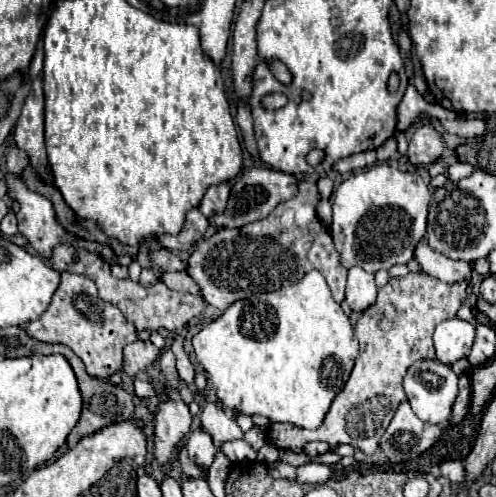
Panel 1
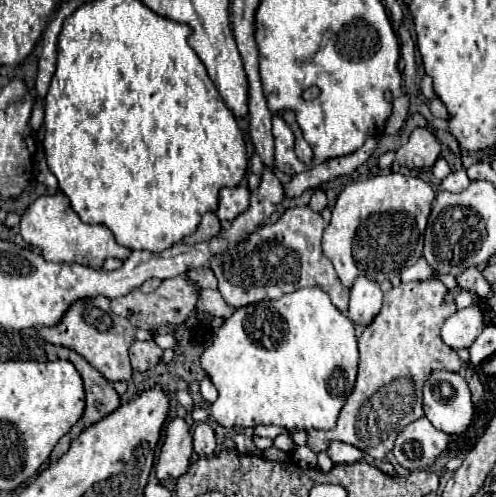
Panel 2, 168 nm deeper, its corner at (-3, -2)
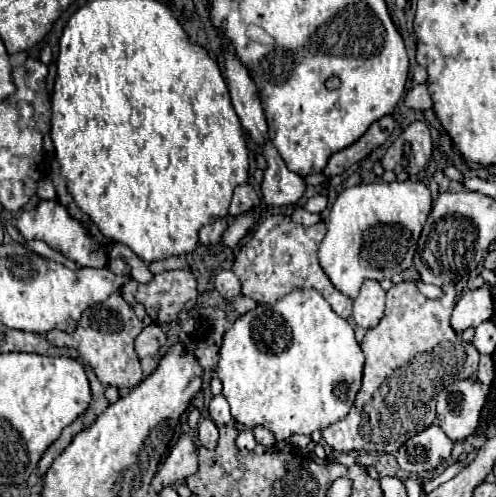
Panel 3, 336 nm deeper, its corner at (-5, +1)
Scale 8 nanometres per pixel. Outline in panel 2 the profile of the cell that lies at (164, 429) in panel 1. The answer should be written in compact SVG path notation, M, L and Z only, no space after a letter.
M175 417L167 423L165 429L165 443L161 447L159 459L157 459L157 479L177 479L189 469L189 459L193 453L191 445L191 431L185 423L185 419Z

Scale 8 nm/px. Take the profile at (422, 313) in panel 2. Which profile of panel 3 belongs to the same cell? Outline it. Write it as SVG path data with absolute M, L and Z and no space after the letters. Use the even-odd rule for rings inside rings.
M415 282L395 284L387 292L385 316L375 328L367 330L361 342L365 370L357 400L343 420L327 426L321 432L333 452L397 452L407 438L413 438L435 422L435 398L443 386L449 386L459 378L475 378L479 352L475 346L461 346L461 334L457 334L449 322L455 300L457 296L453 284L443 286L443 296L437 300L425 298L417 290ZM415 360L417 372L405 372L403 368L409 368L409 364Z

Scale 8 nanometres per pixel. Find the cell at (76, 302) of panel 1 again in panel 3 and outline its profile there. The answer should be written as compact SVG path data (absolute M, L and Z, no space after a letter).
M119 292L111 294L101 306L91 306L79 320L77 330L69 336L59 330L51 330L47 334L47 340L53 346L67 346L75 348L85 364L91 366L95 376L103 386L115 386L115 388L133 388L141 382L141 364L133 350L133 342L137 334L143 330L143 322L135 316L133 308L123 300Z

